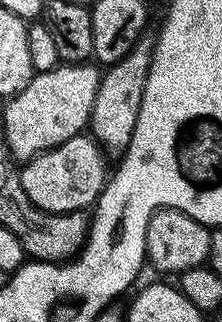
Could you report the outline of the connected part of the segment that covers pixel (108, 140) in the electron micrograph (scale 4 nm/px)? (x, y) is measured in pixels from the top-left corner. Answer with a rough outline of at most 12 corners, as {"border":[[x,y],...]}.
{"border":[[152,37],[100,75],[88,129],[124,154],[139,120]]}

